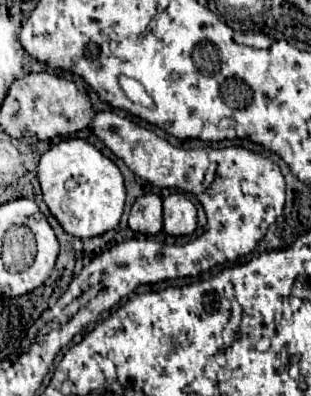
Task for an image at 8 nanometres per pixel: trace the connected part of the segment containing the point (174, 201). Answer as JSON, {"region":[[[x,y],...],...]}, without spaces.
{"region":[[[182,193],[164,199],[164,231],[168,235],[190,235],[196,229],[196,207]]]}

